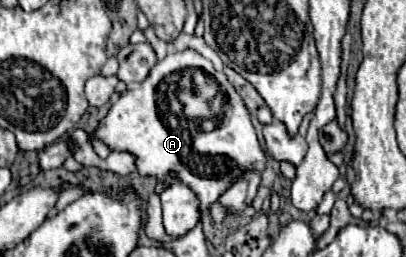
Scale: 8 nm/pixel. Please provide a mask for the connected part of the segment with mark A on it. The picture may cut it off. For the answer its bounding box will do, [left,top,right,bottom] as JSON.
[94,50,264,210]

